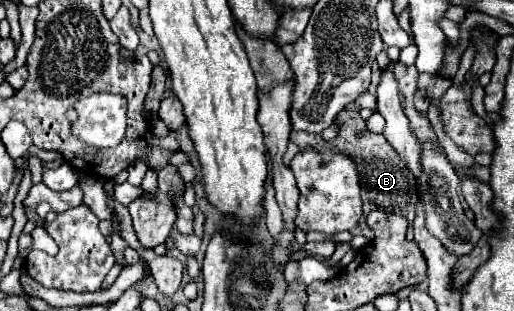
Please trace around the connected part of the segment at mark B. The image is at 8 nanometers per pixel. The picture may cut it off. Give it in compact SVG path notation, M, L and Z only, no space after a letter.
M342 109L336 117L340 121L338 127L338 135L330 141L324 141L322 135L316 133L308 133L308 131L294 131L290 135L290 141L296 143L300 149L306 147L314 147L314 149L338 149L338 151L346 151L354 157L354 161L358 161L358 171L362 173L362 201L364 201L364 213L362 213L362 221L356 225L356 229L352 229L352 235L364 235L368 239L374 239L374 233L370 231L370 227L366 225L366 217L370 211L374 209L382 209L386 213L402 213L408 219L410 231L408 235L412 237L412 221L414 221L414 207L418 201L418 189L416 189L416 181L414 175L406 169L406 165L402 165L402 159L398 157L398 153L394 153L394 149L390 147L390 143L384 139L384 135L376 135L370 133L366 129L364 119L360 117L358 111L354 109Z

